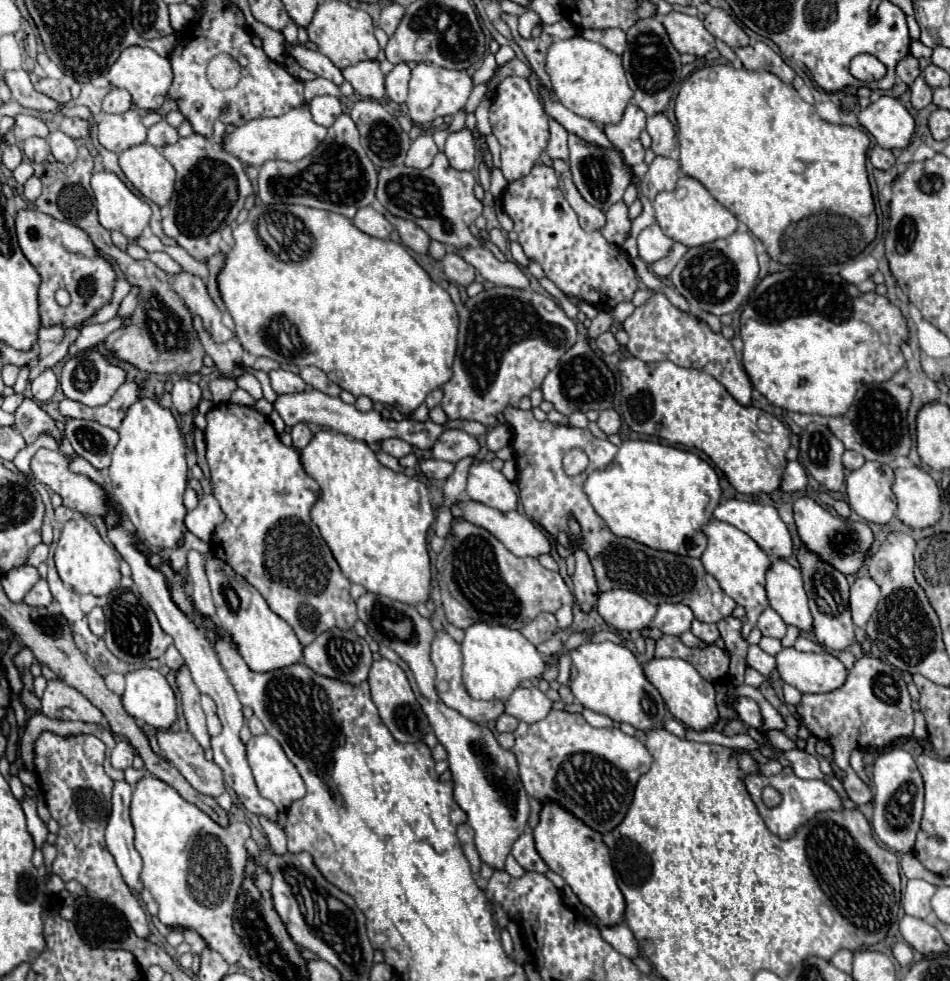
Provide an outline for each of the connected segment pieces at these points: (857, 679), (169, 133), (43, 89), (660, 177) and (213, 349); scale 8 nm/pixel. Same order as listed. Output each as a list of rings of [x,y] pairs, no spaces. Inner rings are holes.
[[[864,655],[854,663],[842,687],[838,687],[832,693],[804,695],[796,711],[802,715],[802,725],[806,725],[814,737],[828,741],[830,747],[834,749],[834,763],[842,771],[846,771],[844,789],[848,791],[850,799],[856,805],[874,803],[872,791],[860,781],[858,775],[852,775],[852,771],[848,771],[848,757],[850,751],[856,747],[882,749],[898,737],[912,735],[914,709],[906,683],[902,679],[902,671],[882,663],[880,659]]]
[[[160,121],[148,129],[148,143],[154,147],[164,147],[164,145],[176,143],[178,139],[180,137],[178,137],[176,129],[170,127],[166,121]]]
[[[40,79],[36,85],[34,85],[40,93],[60,101],[60,103],[68,103],[70,101],[70,89],[68,85],[64,85],[62,81],[58,79]]]
[[[656,155],[648,167],[648,173],[640,181],[640,189],[646,197],[654,199],[660,191],[672,191],[678,181],[680,163],[672,157]]]
[[[194,317],[194,329],[196,329],[198,337],[200,337],[200,343],[202,343],[204,351],[214,359],[216,369],[220,373],[224,373],[224,377],[236,379],[236,377],[240,377],[244,373],[242,367],[238,367],[238,363],[244,357],[244,349],[242,349],[242,345],[238,341],[232,341],[232,343],[216,343],[216,341],[212,341],[212,337],[204,329],[200,317]]]

